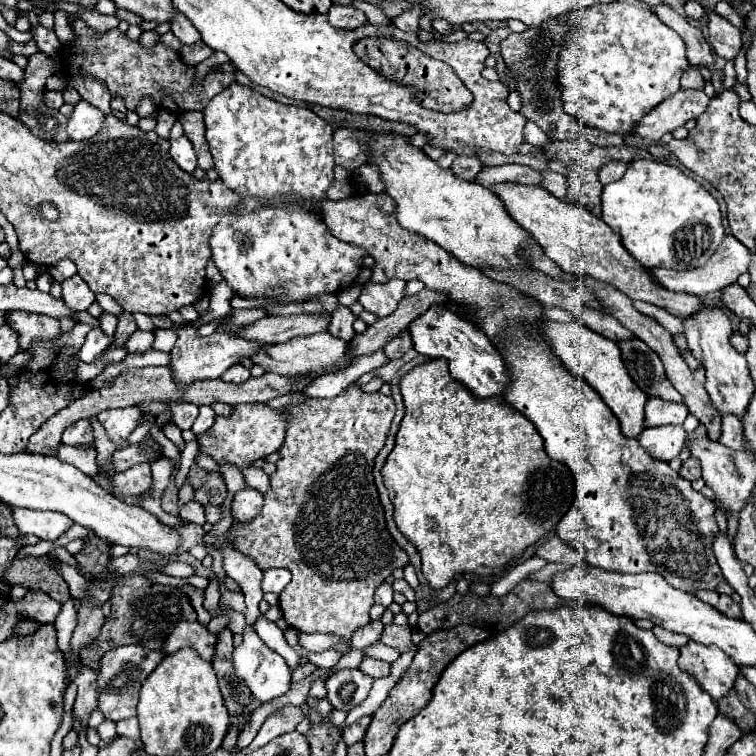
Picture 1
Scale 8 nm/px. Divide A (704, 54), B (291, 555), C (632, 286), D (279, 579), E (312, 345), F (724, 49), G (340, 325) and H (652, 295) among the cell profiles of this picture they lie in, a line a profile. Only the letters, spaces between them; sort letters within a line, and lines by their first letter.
A
B
C H
D
E
F
G

